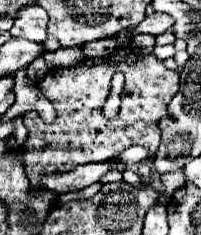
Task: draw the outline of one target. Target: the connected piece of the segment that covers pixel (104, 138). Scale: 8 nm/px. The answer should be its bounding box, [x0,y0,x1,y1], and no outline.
[21,50,179,188]

